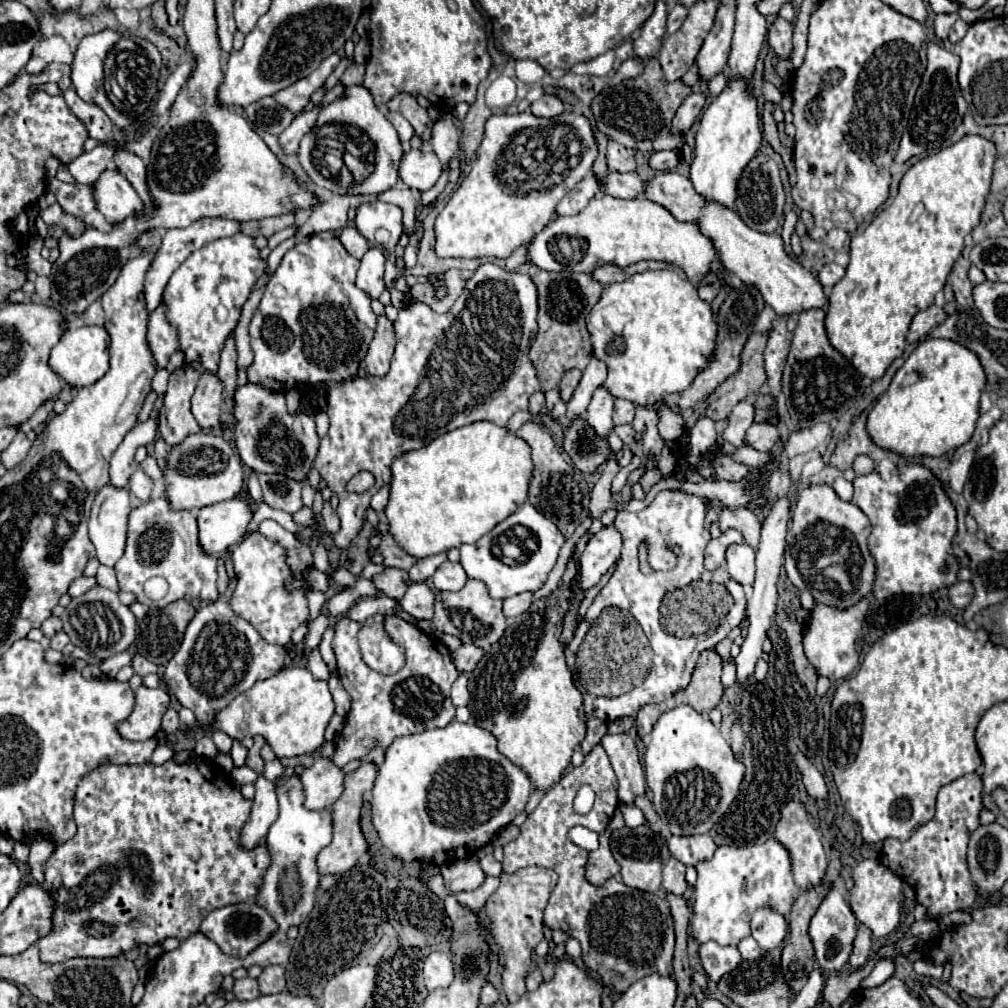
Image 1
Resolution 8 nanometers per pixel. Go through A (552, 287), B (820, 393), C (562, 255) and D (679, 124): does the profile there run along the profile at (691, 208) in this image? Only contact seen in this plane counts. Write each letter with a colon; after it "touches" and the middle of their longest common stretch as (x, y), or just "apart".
A: apart
B: touches (811, 309)
C: touches (690, 223)
D: apart

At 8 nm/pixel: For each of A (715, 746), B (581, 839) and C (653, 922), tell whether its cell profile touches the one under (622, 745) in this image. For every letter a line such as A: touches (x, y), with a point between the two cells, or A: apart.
A: touches (644, 772)
B: apart
C: touches (613, 771)

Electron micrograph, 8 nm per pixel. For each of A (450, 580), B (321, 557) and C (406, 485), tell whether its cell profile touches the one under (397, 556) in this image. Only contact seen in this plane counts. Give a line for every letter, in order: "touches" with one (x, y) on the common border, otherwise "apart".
A: apart
B: apart
C: touches (396, 538)

